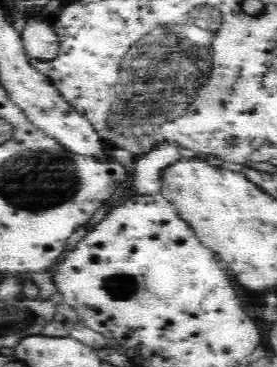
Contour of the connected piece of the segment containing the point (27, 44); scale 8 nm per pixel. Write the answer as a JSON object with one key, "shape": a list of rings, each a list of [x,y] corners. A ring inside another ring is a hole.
{"shape":[[[39,16],[19,21],[19,32],[23,56],[46,62],[55,60],[59,55],[60,48],[55,32]]]}

